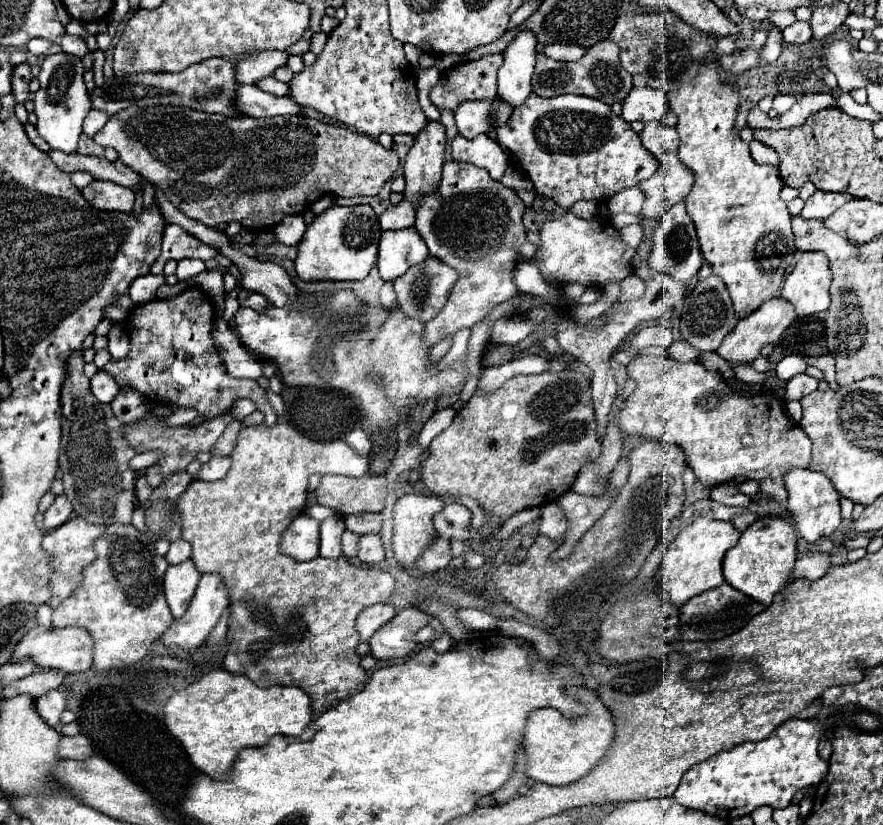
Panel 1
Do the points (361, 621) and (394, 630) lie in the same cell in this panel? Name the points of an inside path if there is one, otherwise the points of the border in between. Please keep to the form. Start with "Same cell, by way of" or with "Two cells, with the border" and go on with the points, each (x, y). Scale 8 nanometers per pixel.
Two cells, with the border (369, 641), (370, 638), (384, 624), (387, 624), (390, 620), (392, 620), (392, 618), (394, 618), (396, 614)

